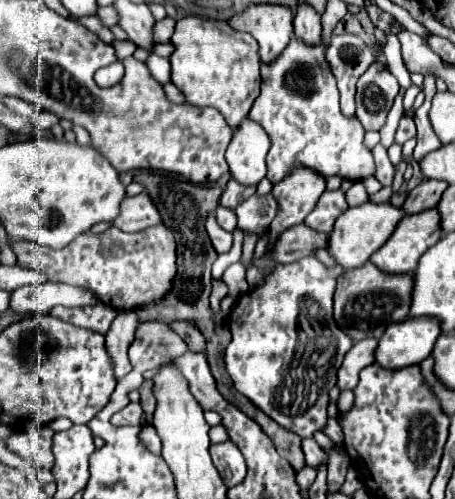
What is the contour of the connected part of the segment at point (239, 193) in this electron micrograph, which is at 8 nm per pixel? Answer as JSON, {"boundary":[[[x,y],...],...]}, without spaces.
{"boundary":[[[230,178],[228,184],[226,184],[226,190],[222,192],[220,204],[226,206],[226,208],[236,208],[242,200],[252,196],[254,192],[256,192],[256,186],[244,186],[244,184],[236,182],[234,178]]]}

